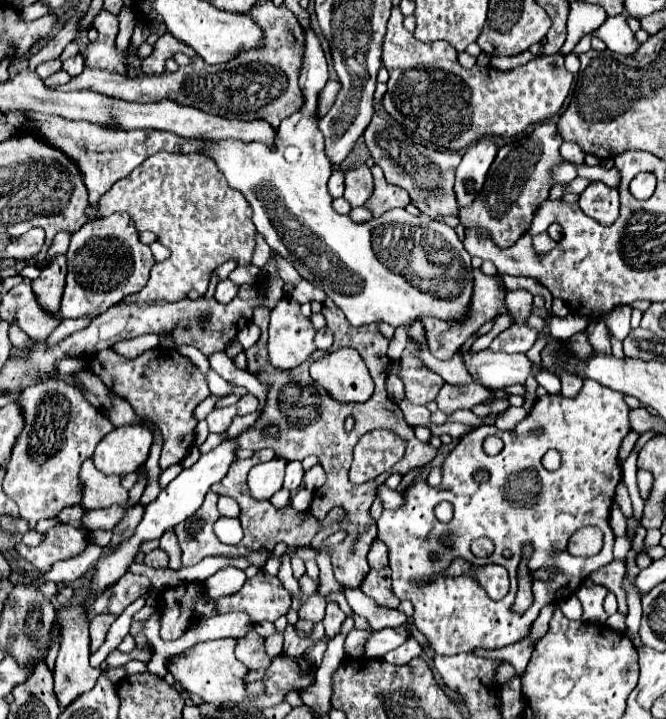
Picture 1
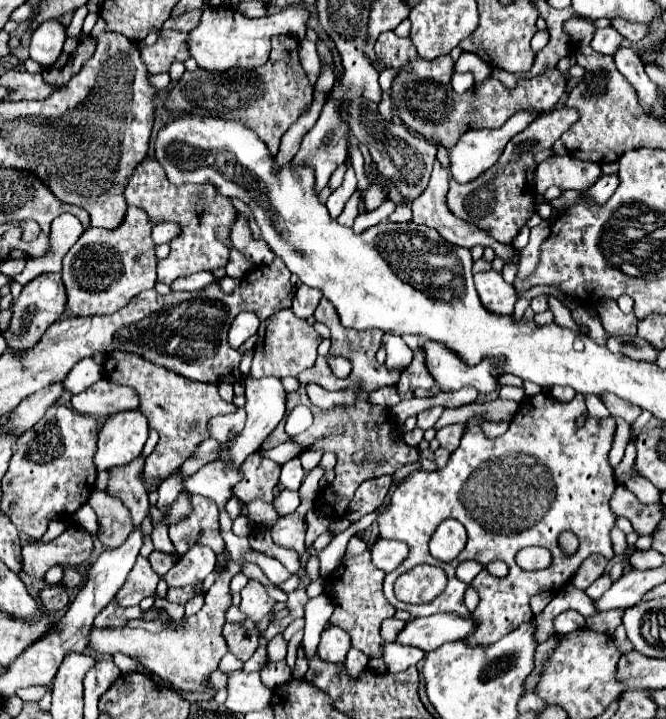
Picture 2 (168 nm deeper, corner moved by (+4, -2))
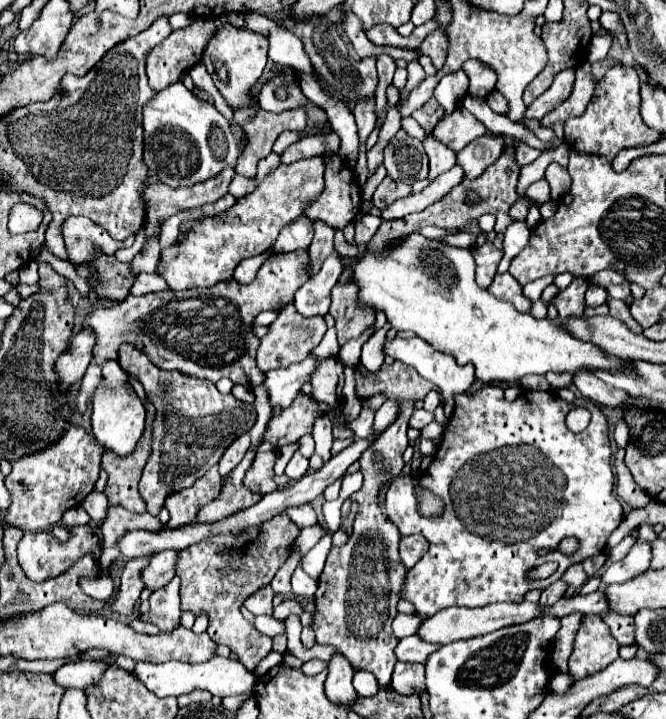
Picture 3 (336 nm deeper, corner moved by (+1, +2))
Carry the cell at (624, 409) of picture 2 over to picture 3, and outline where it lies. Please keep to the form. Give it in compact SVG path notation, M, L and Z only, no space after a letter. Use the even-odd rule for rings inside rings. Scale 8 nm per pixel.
M579 371L577 375L573 375L573 385L577 387L577 391L593 401L595 405L605 405L605 407L621 407L627 399L625 391L615 389L605 385L601 379L597 379L591 371Z

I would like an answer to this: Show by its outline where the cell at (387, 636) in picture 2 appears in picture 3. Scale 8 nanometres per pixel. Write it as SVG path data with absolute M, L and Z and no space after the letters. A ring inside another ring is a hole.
M397 613L397 617L393 619L393 635L397 639L403 639L407 635L415 635L417 629L421 627L421 617L419 615L403 615L403 613Z

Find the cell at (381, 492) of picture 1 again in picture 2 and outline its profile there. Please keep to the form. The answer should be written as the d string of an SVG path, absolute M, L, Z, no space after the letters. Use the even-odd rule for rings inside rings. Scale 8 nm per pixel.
M382 475L382 477L374 477L374 479L364 481L356 489L354 499L350 503L350 513L346 515L350 519L350 523L354 523L354 521L362 519L364 515L372 513L374 509L378 509L384 503L390 485L392 485L390 475Z

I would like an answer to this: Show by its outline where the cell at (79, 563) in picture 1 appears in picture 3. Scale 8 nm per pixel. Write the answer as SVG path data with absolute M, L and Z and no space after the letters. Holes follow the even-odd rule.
M99 577L99 579L93 579L93 581L81 581L81 587L89 597L99 599L103 603L109 603L111 597L113 597L113 581L111 581L111 577Z

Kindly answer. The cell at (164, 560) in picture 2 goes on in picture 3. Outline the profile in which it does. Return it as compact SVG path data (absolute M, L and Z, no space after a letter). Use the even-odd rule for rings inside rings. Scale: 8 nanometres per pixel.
M279 513L261 525L247 527L241 535L211 535L178 555L176 575L181 581L181 611L191 611L195 617L205 613L209 617L209 637L217 645L227 645L235 651L239 661L251 673L255 673L259 661L269 655L271 639L259 635L255 627L245 621L241 605L247 597L271 583L277 569L289 559L297 535L297 525L287 517L287 513Z

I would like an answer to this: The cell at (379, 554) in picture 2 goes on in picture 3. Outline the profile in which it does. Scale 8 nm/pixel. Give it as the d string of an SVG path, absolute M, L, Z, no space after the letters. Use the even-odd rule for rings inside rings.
M411 535L401 539L401 561L407 569L411 569L427 551L429 543L423 535Z

